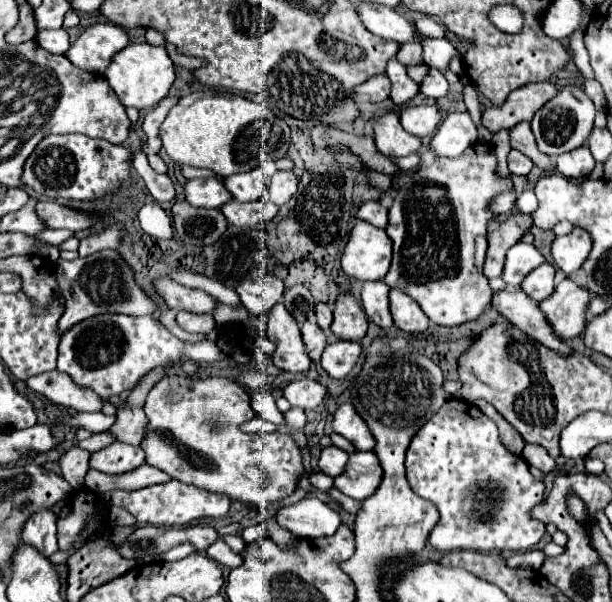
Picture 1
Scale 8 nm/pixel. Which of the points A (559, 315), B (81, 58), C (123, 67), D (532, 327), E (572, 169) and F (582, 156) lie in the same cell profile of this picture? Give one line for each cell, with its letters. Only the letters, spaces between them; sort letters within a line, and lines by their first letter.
A
B
C
D
E F

